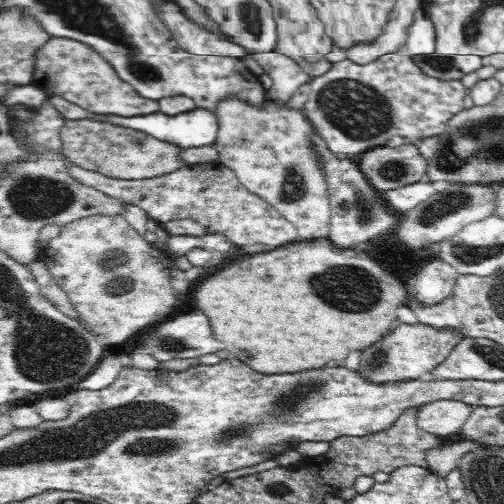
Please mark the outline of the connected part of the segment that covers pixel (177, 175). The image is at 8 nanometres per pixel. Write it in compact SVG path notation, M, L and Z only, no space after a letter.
M67 158L66 163L68 163L69 175L80 184L142 208L148 218L152 218L159 224L190 218L204 226L207 233L222 234L237 246L251 244L282 246L286 242L297 240L299 236L296 228L285 220L278 210L273 209L264 199L251 194L232 169L217 161L186 166L175 170L174 173L140 181L108 178L103 174L70 163Z

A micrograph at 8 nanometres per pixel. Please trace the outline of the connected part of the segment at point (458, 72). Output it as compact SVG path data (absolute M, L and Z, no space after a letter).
M436 53L428 56L412 56L427 75L437 79L461 79L476 72L485 63L484 58L475 54L440 57Z

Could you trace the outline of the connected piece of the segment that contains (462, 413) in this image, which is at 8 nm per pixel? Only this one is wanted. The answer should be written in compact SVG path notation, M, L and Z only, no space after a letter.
M443 400L428 402L417 410L416 424L422 432L443 440L459 437L459 433L472 414L474 406L460 401Z

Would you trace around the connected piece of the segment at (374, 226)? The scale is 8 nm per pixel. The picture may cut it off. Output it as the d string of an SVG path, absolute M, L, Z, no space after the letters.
M322 143L320 144L320 154L323 154L331 200L331 229L328 238L332 243L336 243L341 249L354 248L354 244L368 242L376 234L382 234L388 228L396 226L396 220L400 220L400 217L386 207L379 191L369 184L368 177L361 172L360 165L345 156L335 155Z

